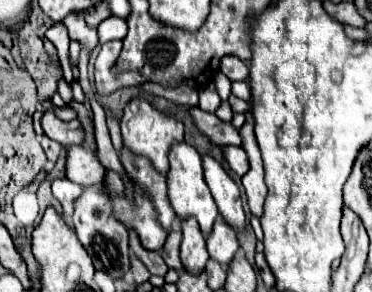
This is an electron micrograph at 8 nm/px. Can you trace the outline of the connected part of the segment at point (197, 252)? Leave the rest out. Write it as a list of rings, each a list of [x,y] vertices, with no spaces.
[[[182,220],[180,258],[182,258],[184,270],[190,274],[204,272],[204,266],[210,258],[208,250],[206,250],[206,240],[204,240],[202,232],[198,232],[198,222],[194,222],[194,220]]]

